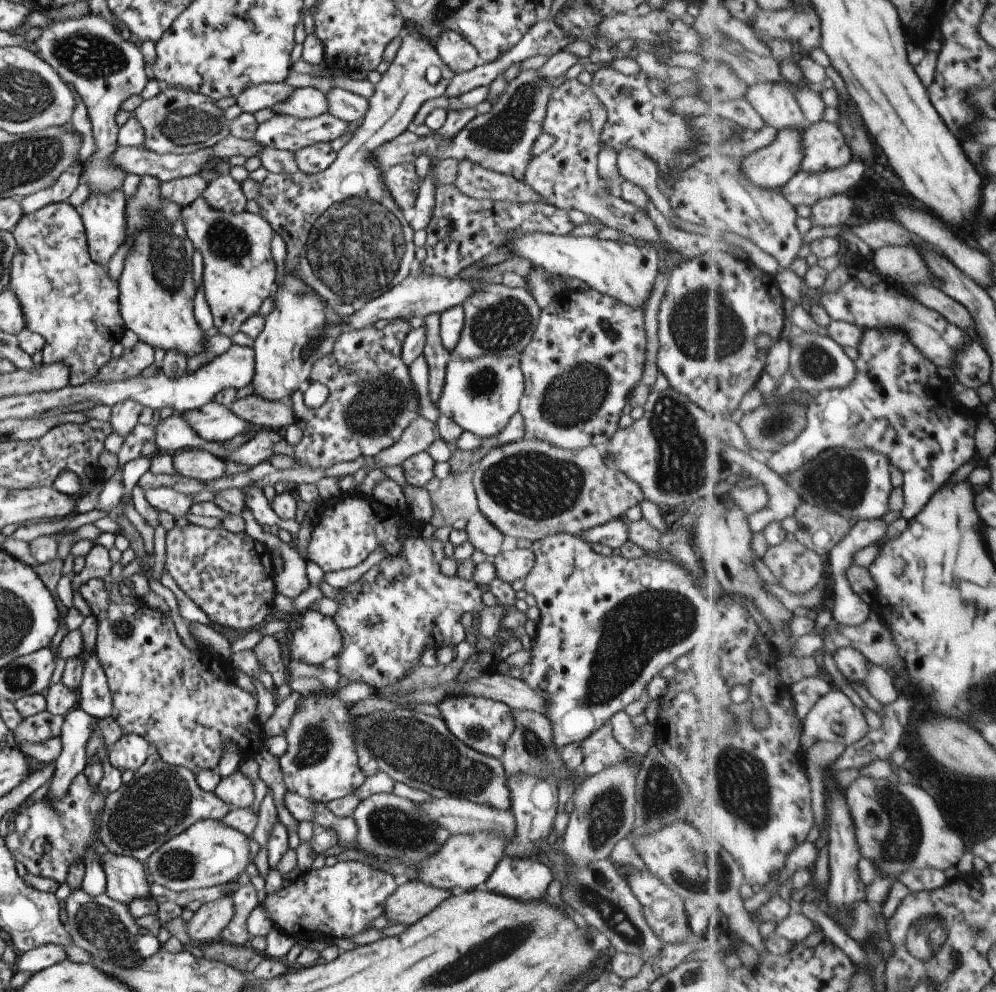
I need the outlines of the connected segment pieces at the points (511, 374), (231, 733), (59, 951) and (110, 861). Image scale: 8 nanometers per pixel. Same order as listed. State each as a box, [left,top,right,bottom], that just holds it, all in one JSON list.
[[436,354,524,438],[79,578,265,775],[14,944,66,973],[99,851,151,902]]

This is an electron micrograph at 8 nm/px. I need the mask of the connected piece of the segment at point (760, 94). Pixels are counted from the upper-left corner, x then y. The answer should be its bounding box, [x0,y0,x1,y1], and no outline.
[747,82,811,132]

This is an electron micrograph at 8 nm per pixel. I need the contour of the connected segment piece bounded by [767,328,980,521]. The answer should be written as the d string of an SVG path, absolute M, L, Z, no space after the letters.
M898 328L867 329L864 342L858 350L856 382L852 382L848 388L821 391L814 399L810 398L813 400L812 412L808 412L810 424L806 432L767 461L780 476L788 476L802 470L805 463L812 462L822 452L833 448L870 448L886 454L891 457L893 466L900 466L904 470L902 489L906 504L902 508L902 517L911 521L924 512L936 492L946 486L962 466L980 456L980 444L976 444L976 432L980 426L978 413L957 399L952 381L942 377L935 361L930 360L906 332Z

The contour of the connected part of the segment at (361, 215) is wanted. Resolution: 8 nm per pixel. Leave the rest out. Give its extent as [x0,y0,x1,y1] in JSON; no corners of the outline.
[255,26,455,305]

